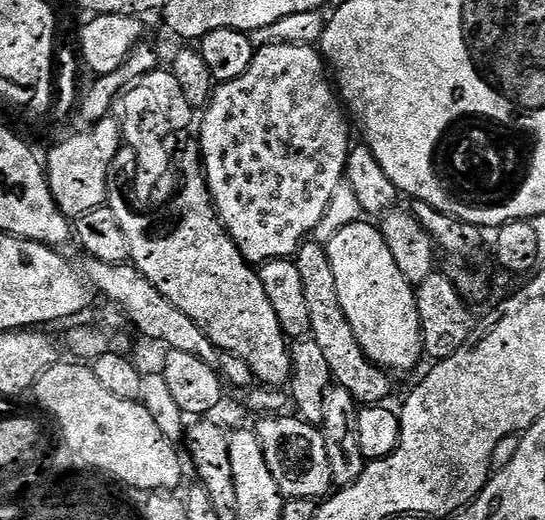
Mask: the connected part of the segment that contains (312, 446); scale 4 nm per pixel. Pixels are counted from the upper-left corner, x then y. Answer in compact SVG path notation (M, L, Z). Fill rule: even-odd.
M262 416L257 419L256 433L260 448L264 448L264 461L268 464L268 472L272 472L283 499L325 499L331 493L334 481L332 468L328 468L328 448L324 448L322 431L297 416L286 417Z

